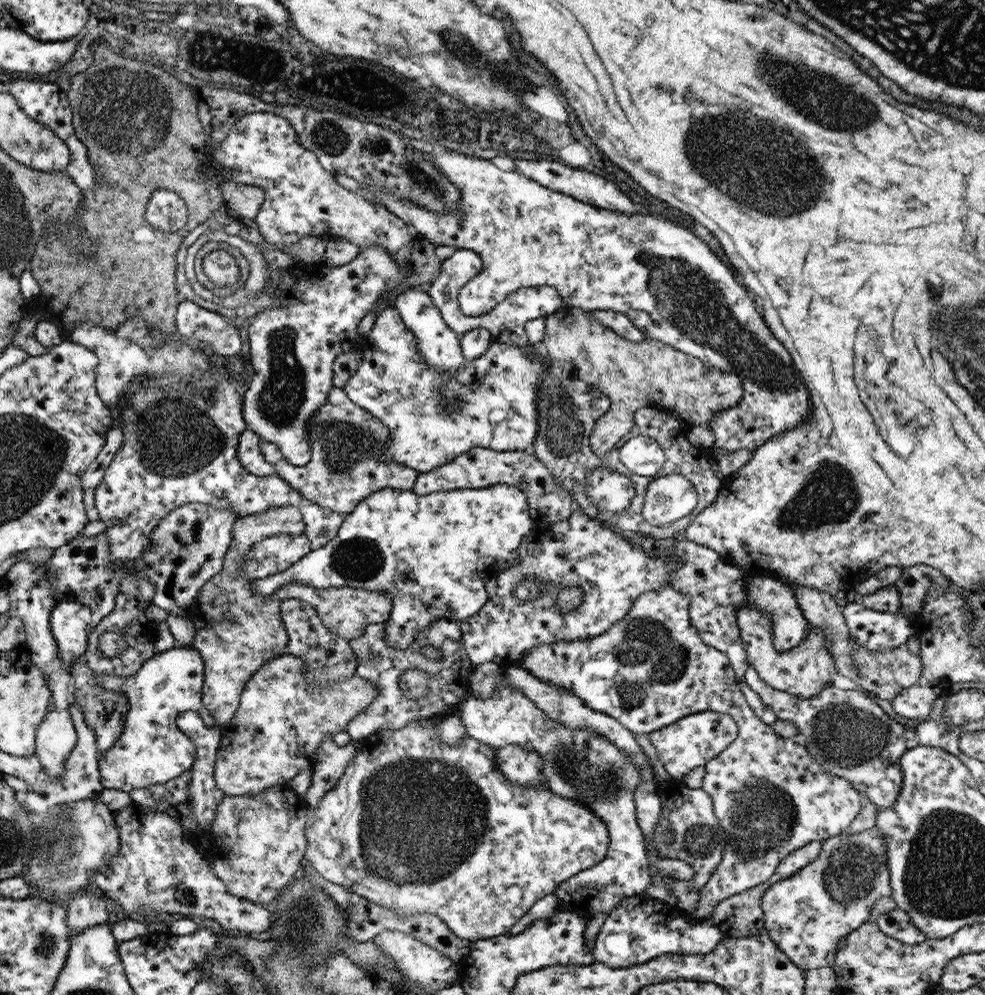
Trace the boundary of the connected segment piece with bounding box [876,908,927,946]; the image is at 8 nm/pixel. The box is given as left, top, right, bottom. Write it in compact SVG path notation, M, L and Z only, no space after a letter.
M898 908L890 910L888 914L882 914L876 924L884 934L910 946L916 946L927 939L924 933L914 927L908 914Z

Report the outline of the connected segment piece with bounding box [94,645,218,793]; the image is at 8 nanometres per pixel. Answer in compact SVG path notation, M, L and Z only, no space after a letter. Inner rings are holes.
M175 646L165 652L156 652L136 671L132 676L116 676L114 674L95 674L94 677L100 681L100 687L106 691L120 691L128 699L128 712L124 720L124 728L118 740L104 753L97 756L100 780L103 788L115 788L130 792L136 788L146 788L154 784L164 784L178 779L195 764L196 746L188 736L177 725L177 719L183 712L188 710L198 712L198 716L208 727L216 727L214 715L210 715L210 709L204 707L203 689L204 658L200 652L190 646Z

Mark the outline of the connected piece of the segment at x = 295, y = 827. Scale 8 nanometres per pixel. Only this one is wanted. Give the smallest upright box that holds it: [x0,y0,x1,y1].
[209,784,308,905]

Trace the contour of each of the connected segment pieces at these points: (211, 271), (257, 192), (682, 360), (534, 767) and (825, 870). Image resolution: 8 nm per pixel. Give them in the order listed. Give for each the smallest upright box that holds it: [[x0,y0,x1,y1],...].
[[202,250,240,287],[221,181,265,220],[539,305,743,457],[495,745,544,785],[761,826,891,969]]

